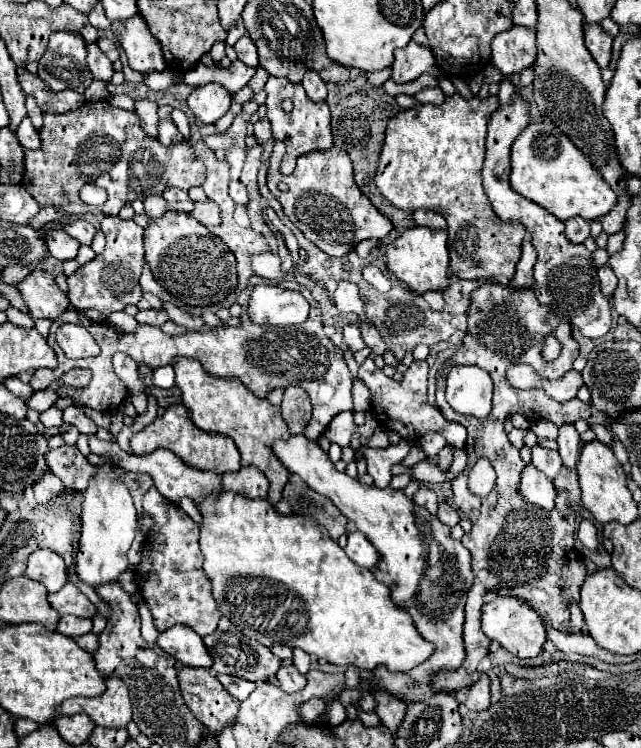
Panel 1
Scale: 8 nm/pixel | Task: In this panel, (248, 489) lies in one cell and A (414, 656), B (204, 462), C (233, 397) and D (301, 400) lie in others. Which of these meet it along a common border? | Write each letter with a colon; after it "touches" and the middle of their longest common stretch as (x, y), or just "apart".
A: touches (243, 494)
B: touches (231, 471)
C: touches (263, 474)
D: apart

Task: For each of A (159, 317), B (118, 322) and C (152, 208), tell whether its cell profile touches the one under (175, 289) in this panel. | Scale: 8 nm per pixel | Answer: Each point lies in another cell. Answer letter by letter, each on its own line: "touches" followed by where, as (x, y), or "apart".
A: apart
B: apart
C: touches (160, 216)

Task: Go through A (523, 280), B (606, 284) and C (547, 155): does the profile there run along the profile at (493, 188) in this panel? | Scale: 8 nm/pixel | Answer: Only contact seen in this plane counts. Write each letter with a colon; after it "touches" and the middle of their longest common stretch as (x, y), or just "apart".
A: touches (536, 255)
B: touches (600, 288)
C: touches (518, 192)

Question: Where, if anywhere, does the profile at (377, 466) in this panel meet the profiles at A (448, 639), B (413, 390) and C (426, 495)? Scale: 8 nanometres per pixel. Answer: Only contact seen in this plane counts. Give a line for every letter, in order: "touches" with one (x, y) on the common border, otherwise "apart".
A: touches (380, 487)
B: touches (406, 439)
C: apart

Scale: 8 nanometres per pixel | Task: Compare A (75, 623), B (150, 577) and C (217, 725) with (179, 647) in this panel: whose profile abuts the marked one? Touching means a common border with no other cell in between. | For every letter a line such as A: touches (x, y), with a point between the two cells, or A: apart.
A: apart
B: touches (186, 627)
C: touches (197, 667)

